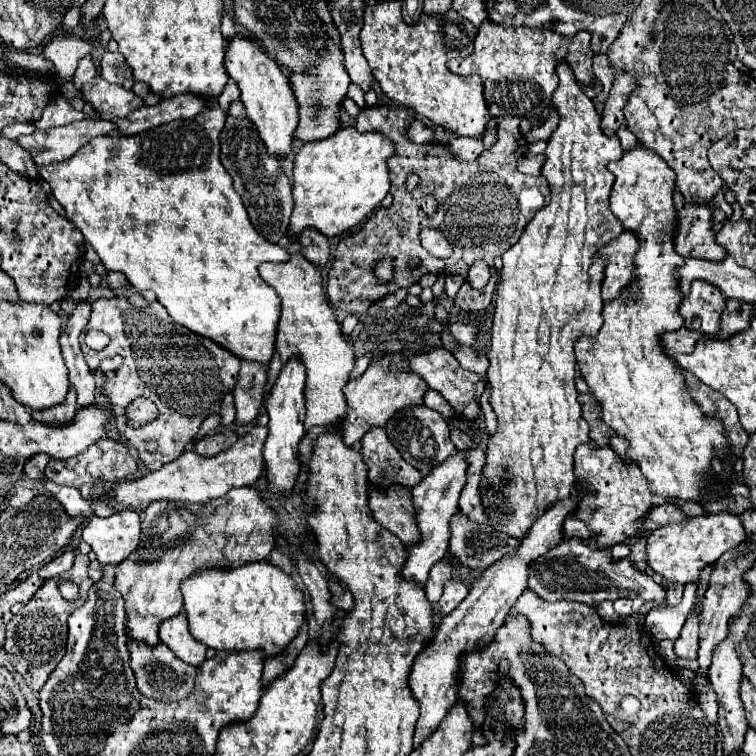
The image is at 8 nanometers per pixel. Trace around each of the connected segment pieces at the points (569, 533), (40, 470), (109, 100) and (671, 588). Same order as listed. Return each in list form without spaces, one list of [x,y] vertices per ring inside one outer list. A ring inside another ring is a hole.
[[[570,515],[564,521],[564,537],[570,539],[574,535],[580,535],[580,539],[586,539],[586,525],[582,521],[578,521],[574,515]]]
[[[38,455],[38,457],[32,457],[26,465],[24,465],[24,473],[26,477],[30,477],[32,481],[38,481],[44,477],[44,467],[50,459],[46,455]]]
[[[96,75],[82,87],[82,97],[96,111],[110,111],[116,117],[126,117],[130,111],[142,105],[142,99],[134,91],[112,85],[100,75]]]
[[[668,585],[668,589],[666,589],[666,601],[668,601],[668,605],[670,607],[674,607],[674,605],[678,605],[680,601],[682,601],[682,585]]]

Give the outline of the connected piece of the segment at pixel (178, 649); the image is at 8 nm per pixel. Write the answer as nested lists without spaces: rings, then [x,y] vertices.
[[[180,613],[178,617],[172,617],[160,625],[160,641],[174,651],[178,659],[182,659],[188,665],[198,667],[206,659],[206,645],[200,645],[190,637],[190,631],[186,629],[186,615]]]

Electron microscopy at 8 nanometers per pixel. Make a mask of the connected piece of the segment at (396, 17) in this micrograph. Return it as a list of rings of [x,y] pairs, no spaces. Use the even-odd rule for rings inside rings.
[[[384,1],[364,11],[364,25],[360,33],[364,57],[372,73],[388,95],[388,99],[414,109],[434,125],[442,125],[456,137],[484,135],[492,115],[484,99],[484,85],[478,75],[454,75],[448,71],[446,61],[452,57],[468,57],[472,53],[476,27],[462,19],[454,9],[446,17],[426,17],[420,23],[406,25],[400,15],[398,1]]]

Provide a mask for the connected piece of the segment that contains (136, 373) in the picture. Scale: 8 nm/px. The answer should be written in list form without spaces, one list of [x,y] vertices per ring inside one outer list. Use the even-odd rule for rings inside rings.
[[[124,297],[112,299],[98,299],[92,303],[92,317],[86,325],[86,331],[98,329],[110,337],[110,345],[106,347],[110,353],[122,355],[126,361],[116,371],[122,375],[122,395],[106,395],[108,403],[112,405],[114,427],[120,435],[120,441],[128,443],[138,451],[140,463],[148,471],[156,471],[162,465],[174,461],[182,455],[184,447],[196,437],[200,425],[206,417],[218,415],[220,405],[226,393],[230,393],[236,385],[236,377],[240,371],[240,359],[234,357],[230,351],[222,349],[214,341],[200,337],[196,333],[180,333],[184,331],[176,325],[166,313],[160,317],[142,319],[134,313],[132,305]],[[138,397],[152,399],[160,411],[158,419],[142,429],[126,427],[126,405]],[[154,439],[158,443],[158,453],[146,459],[144,441]]]

